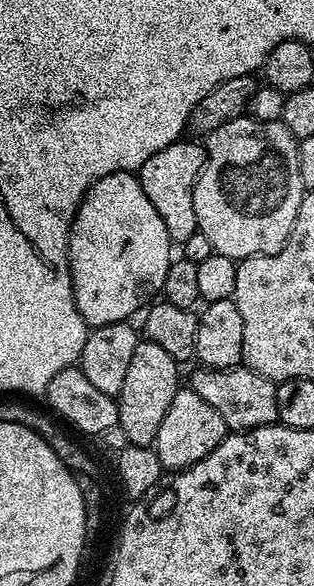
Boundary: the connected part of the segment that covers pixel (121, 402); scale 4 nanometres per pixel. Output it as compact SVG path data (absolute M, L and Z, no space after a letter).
M141 338L135 346L135 355L131 357L131 367L127 369L127 379L123 381L123 390L116 396L117 422L119 432L126 436L130 445L148 448L156 441L163 414L171 407L171 398L175 398L179 381L177 381L179 362L155 346L155 342Z

